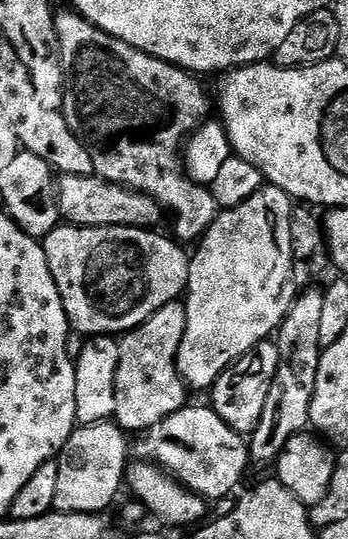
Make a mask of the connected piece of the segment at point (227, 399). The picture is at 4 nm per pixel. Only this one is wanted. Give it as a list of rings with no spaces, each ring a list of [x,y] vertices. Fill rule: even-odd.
[[[264,341],[256,345],[249,353],[245,353],[221,377],[217,377],[214,387],[210,388],[209,406],[211,410],[229,425],[237,434],[250,437],[261,421],[261,412],[265,409],[265,401],[269,397],[269,385],[273,385],[273,377],[277,377],[279,350],[274,342]]]

